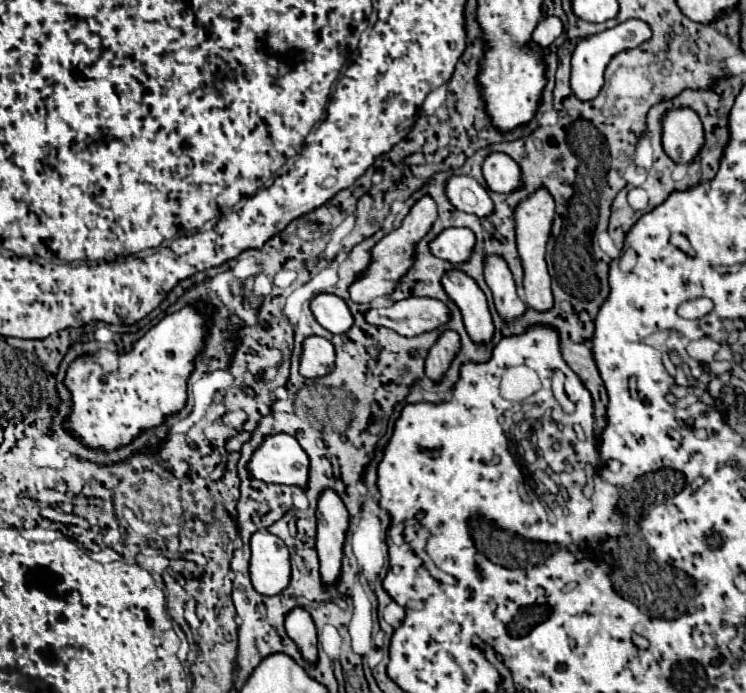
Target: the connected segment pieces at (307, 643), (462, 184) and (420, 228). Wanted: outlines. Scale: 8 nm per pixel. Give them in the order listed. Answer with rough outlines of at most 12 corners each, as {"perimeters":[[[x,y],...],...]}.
{"perimeters":[[[294,608],[284,620],[304,660],[316,662],[318,640],[312,616]],[[450,176],[448,200],[488,216],[492,200],[472,176]],[[430,194],[370,250],[348,286],[352,302],[388,296],[436,220]]]}

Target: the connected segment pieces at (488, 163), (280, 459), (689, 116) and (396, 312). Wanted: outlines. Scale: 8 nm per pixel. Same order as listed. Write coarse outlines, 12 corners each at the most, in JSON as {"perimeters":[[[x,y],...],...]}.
{"perimeters":[[[492,152],[482,174],[492,192],[508,194],[522,184],[518,164]],[[290,434],[252,452],[256,480],[304,488],[308,456]],[[692,108],[666,110],[664,152],[692,162],[704,144],[702,122]],[[404,298],[364,312],[368,324],[402,336],[436,330],[450,320],[434,298]]]}

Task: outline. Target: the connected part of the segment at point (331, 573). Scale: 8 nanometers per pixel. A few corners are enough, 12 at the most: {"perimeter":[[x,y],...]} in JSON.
{"perimeter":[[332,488],[318,498],[316,550],[320,574],[340,574],[348,512]]}

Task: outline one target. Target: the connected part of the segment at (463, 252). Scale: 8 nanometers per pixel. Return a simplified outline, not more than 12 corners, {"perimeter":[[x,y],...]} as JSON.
{"perimeter":[[446,228],[428,246],[452,264],[466,262],[474,232]]}

